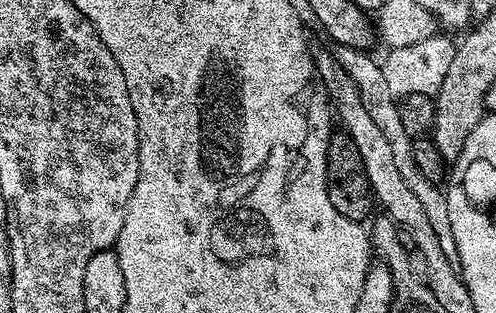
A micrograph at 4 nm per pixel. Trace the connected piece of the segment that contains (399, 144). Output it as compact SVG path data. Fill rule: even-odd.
M336 46L334 50L336 59L341 68L346 72L346 76L350 76L350 80L354 80L354 84L358 88L358 96L361 97L362 104L365 105L366 112L370 114L374 124L378 124L379 131L382 136L386 136L386 141L390 143L392 155L398 168L398 173L402 176L402 180L406 180L406 185L410 188L410 192L414 192L414 197L420 201L421 207L434 232L438 236L438 244L442 244L442 252L446 252L446 256L452 263L458 263L458 248L454 244L454 231L450 228L450 208L448 207L448 195L443 189L440 190L416 167L416 158L412 155L412 144L414 138L407 134L402 124L402 118L398 112L398 102L390 92L390 88L386 86L386 79L383 76L383 68L379 61L371 58L371 53L361 52L350 48L349 46Z

